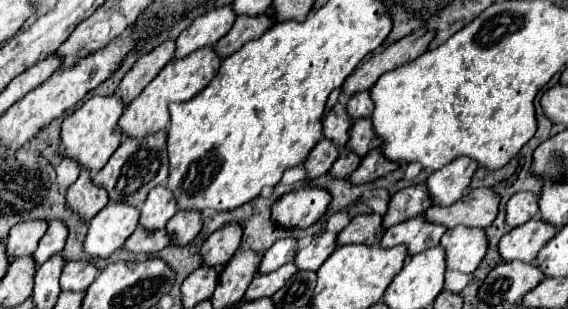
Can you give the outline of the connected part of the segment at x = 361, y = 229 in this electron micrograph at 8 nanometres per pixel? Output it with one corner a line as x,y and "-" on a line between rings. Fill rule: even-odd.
356,215
346,229
342,229
336,237
336,245
378,245
384,235
382,217
380,215

